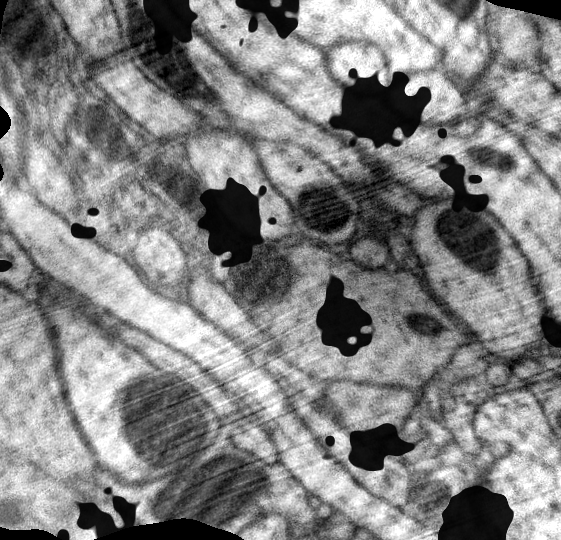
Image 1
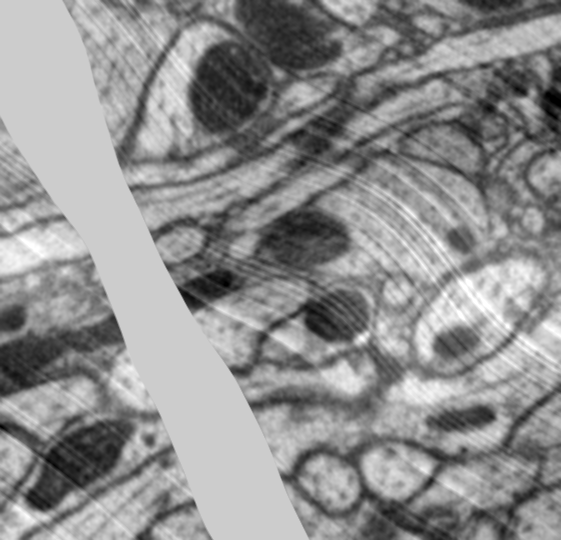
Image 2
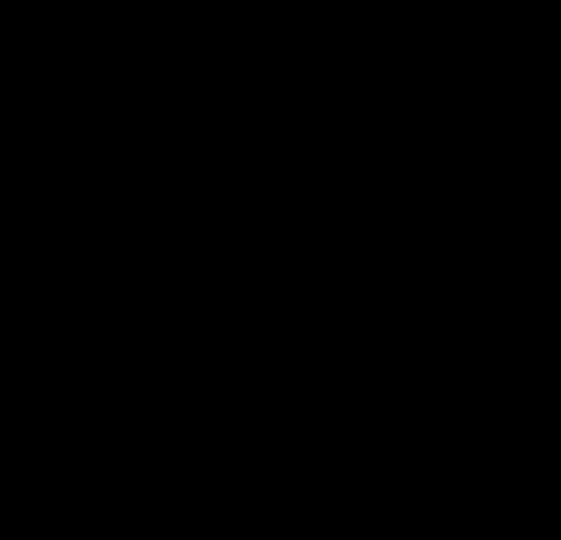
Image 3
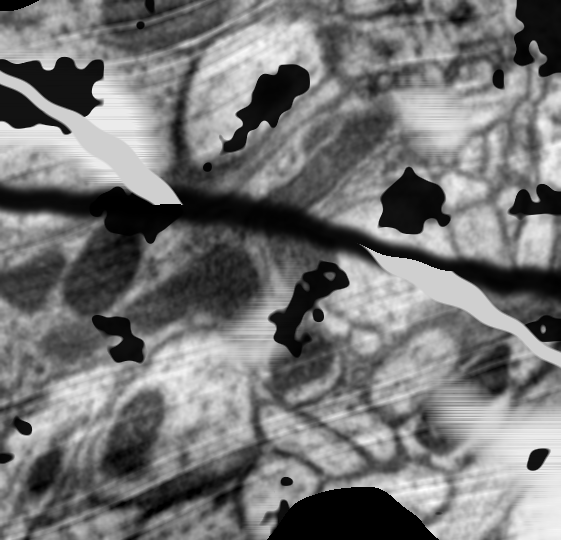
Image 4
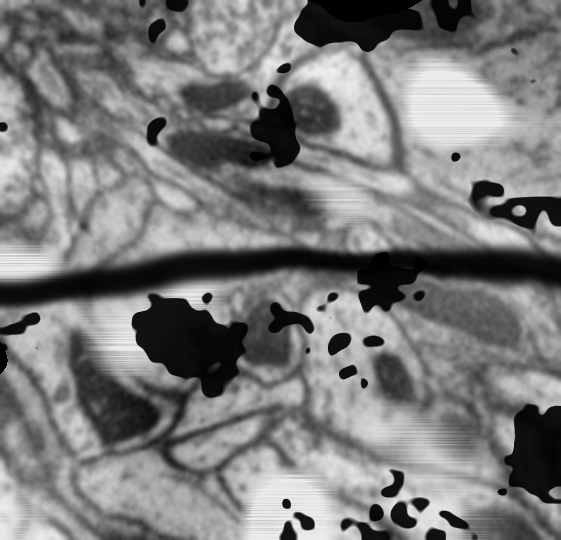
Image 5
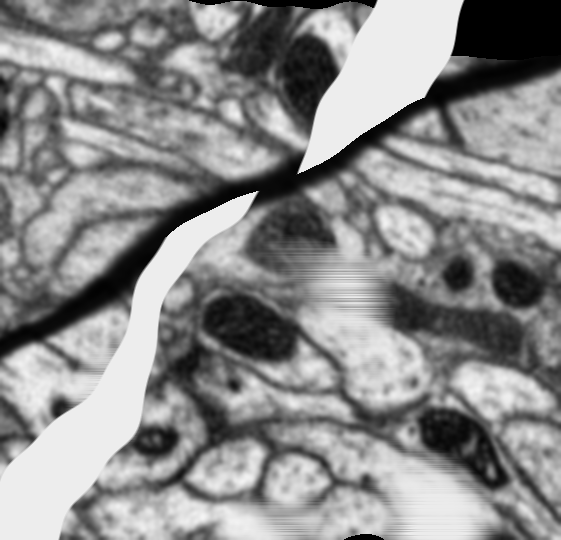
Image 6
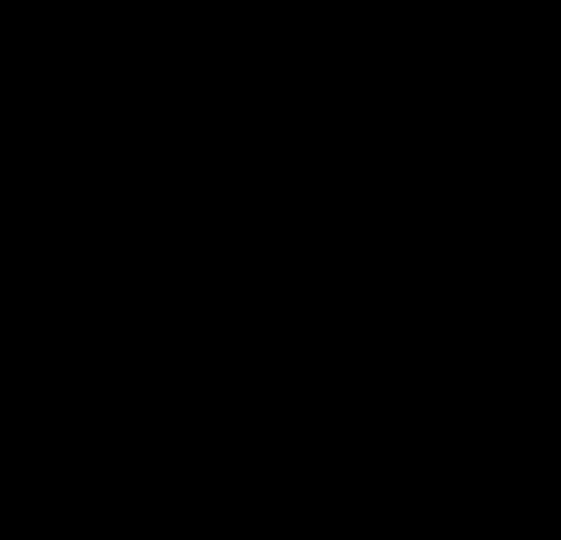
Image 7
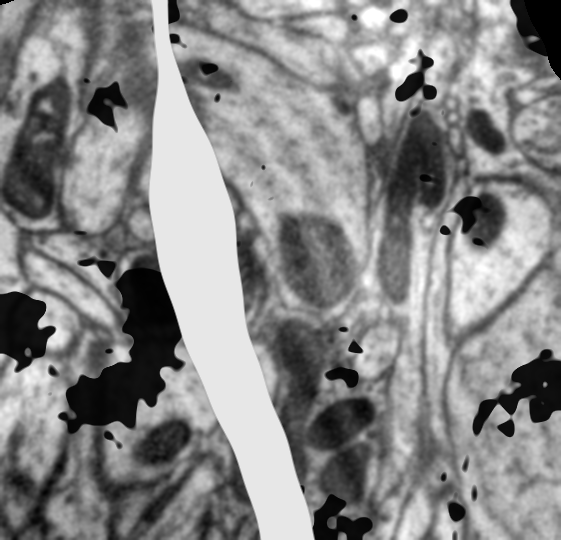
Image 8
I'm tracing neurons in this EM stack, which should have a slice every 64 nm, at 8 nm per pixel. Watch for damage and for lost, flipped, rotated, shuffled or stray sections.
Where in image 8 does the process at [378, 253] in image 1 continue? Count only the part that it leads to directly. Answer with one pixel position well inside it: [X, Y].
[144, 228]

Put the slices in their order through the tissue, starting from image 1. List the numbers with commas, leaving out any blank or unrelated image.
1, 2, 6, 5, 8, 4

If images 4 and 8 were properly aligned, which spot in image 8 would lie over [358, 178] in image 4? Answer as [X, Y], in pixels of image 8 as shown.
[383, 160]

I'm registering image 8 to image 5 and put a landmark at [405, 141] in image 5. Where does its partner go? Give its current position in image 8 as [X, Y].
[477, 349]

